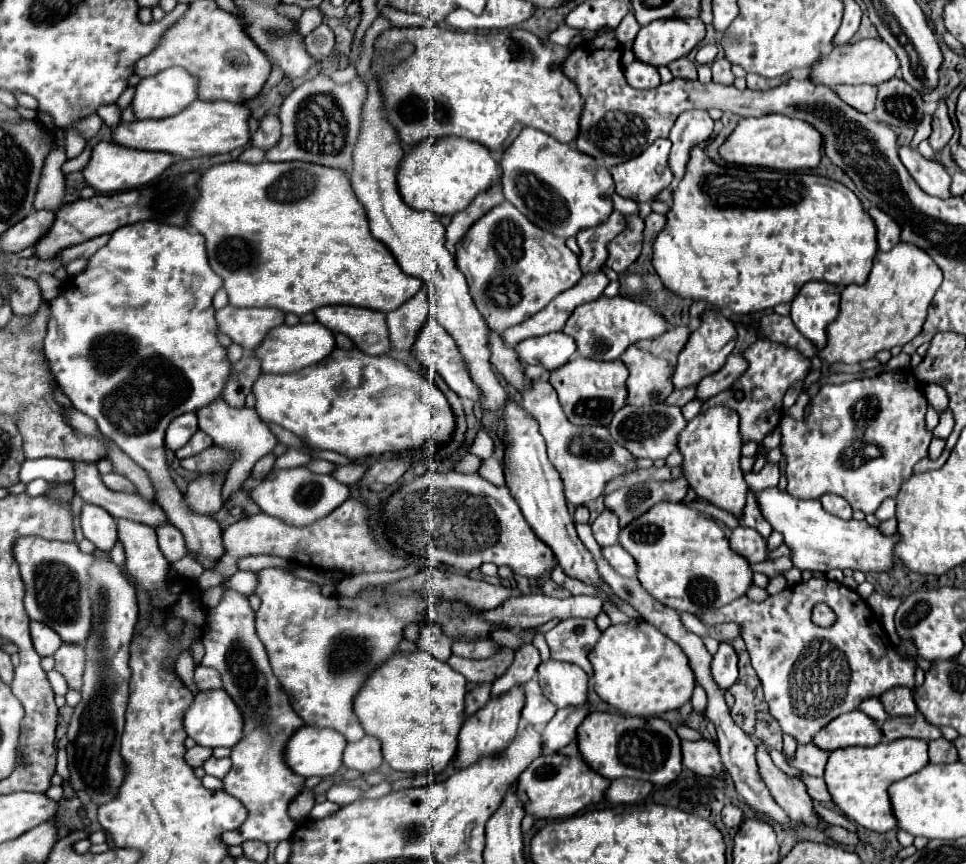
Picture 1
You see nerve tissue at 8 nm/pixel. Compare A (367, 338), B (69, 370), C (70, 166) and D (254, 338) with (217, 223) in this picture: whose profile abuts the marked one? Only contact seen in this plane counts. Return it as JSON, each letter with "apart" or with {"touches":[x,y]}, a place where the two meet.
{"A":{"touches":[351,305]},"B":{"touches":[207,255]},"C":"apart","D":{"touches":[258,307]}}

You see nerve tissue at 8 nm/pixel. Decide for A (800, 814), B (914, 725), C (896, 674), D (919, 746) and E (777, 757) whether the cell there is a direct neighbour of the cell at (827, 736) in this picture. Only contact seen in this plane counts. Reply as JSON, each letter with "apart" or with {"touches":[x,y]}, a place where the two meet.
{"A":"apart","B":{"touches":[881,732]},"C":{"touches":[832,720]},"D":{"touches":[856,745]},"E":"apart"}

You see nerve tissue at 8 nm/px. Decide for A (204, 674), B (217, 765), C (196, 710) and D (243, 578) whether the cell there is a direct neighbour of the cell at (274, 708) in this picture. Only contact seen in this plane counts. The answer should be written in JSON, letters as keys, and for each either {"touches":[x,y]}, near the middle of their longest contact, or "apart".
{"A":{"touches":[215,670]},"B":{"touches":[229,767]},"C":{"touches":[239,712]},"D":{"touches":[234,588]}}

